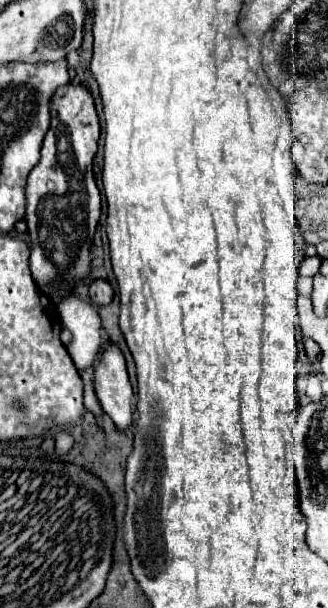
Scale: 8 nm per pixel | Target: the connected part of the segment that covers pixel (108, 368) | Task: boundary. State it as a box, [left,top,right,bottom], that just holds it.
[94,345,134,431]

